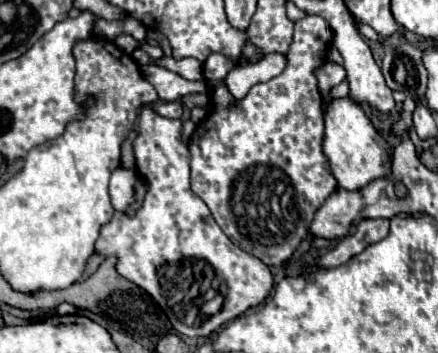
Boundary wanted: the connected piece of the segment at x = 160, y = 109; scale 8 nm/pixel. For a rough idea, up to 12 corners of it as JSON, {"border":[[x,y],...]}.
{"border":[[156,102],[154,112],[166,118],[180,118],[182,104]]}

